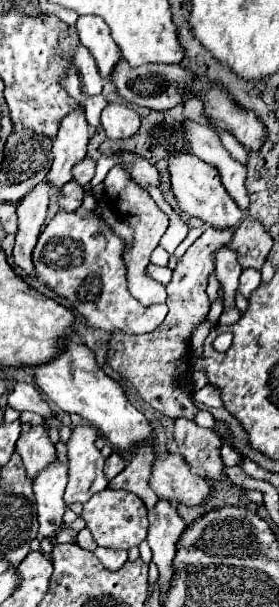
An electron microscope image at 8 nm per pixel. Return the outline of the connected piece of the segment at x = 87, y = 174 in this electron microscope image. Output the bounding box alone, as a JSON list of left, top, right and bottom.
[72,157,96,185]

